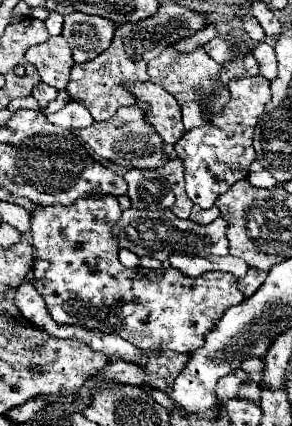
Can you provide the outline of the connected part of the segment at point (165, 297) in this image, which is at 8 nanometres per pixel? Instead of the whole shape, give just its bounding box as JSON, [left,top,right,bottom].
[32,197,244,353]

